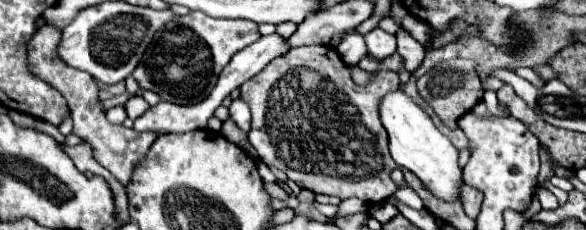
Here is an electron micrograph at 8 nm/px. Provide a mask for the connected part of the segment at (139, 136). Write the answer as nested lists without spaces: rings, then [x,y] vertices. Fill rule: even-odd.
[[[43,25],[33,39],[29,41],[29,67],[31,71],[41,77],[43,81],[51,83],[55,89],[61,91],[61,95],[65,97],[69,109],[71,109],[71,117],[73,117],[73,135],[85,139],[87,143],[91,143],[95,159],[111,171],[111,175],[125,187],[131,181],[131,173],[135,171],[135,167],[145,159],[151,143],[155,141],[157,135],[153,133],[135,133],[133,129],[127,129],[123,125],[111,125],[105,119],[105,111],[99,105],[97,99],[97,85],[95,79],[75,67],[67,67],[67,63],[63,63],[59,59],[59,55],[55,55],[55,47],[59,47],[59,39],[61,39],[61,31],[55,29],[53,25]]]

